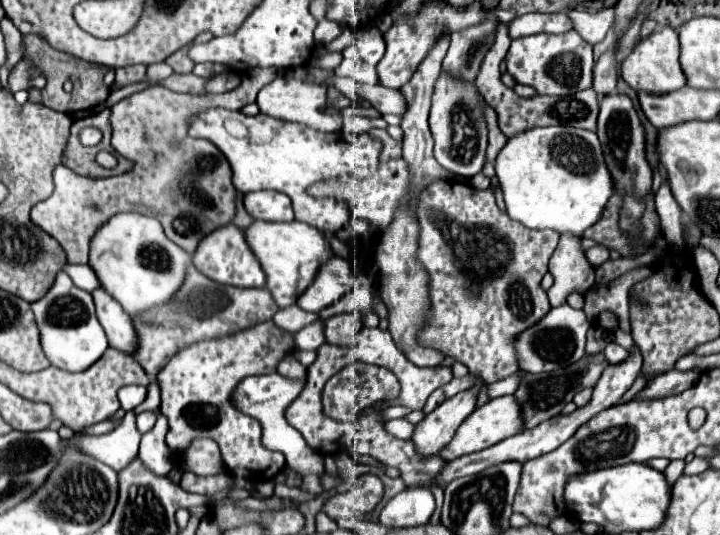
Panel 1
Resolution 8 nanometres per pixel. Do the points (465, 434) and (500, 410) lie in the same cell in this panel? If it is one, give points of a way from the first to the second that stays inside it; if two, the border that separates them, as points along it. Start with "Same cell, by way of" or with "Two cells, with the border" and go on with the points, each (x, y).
Same cell, by way of (472, 427), (493, 418)

